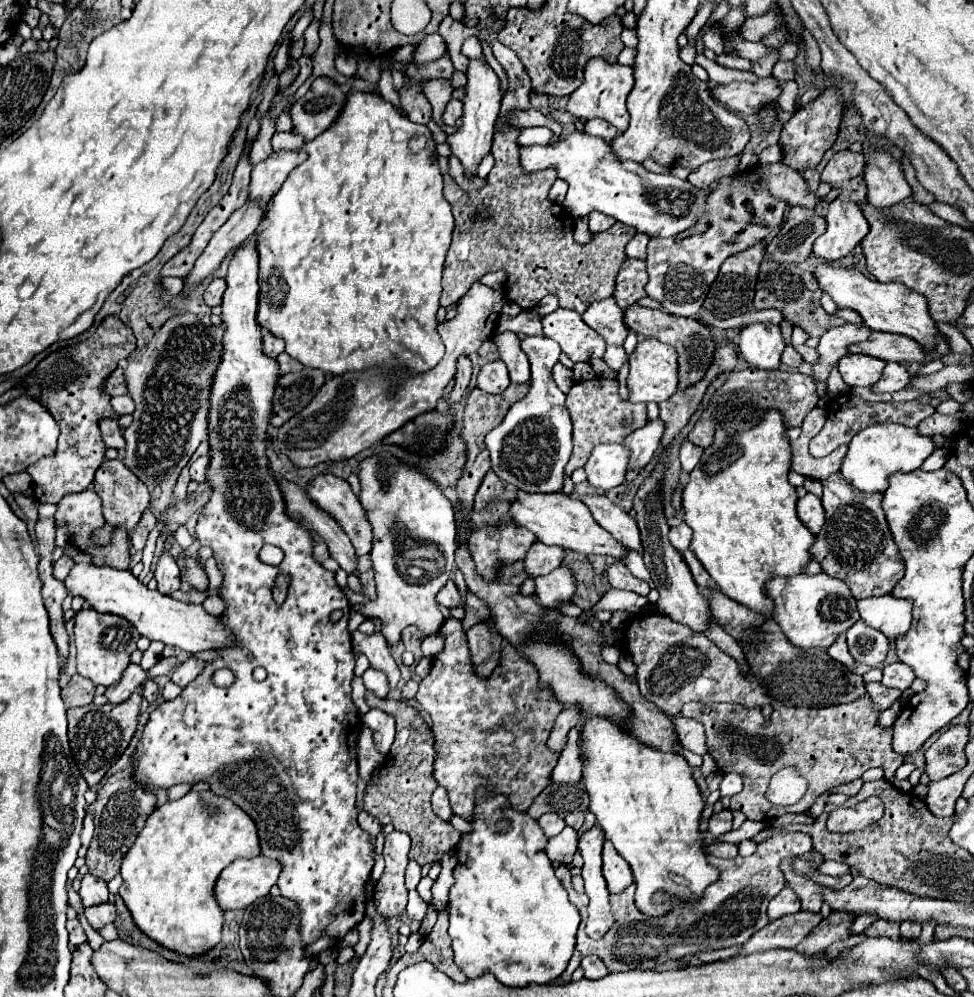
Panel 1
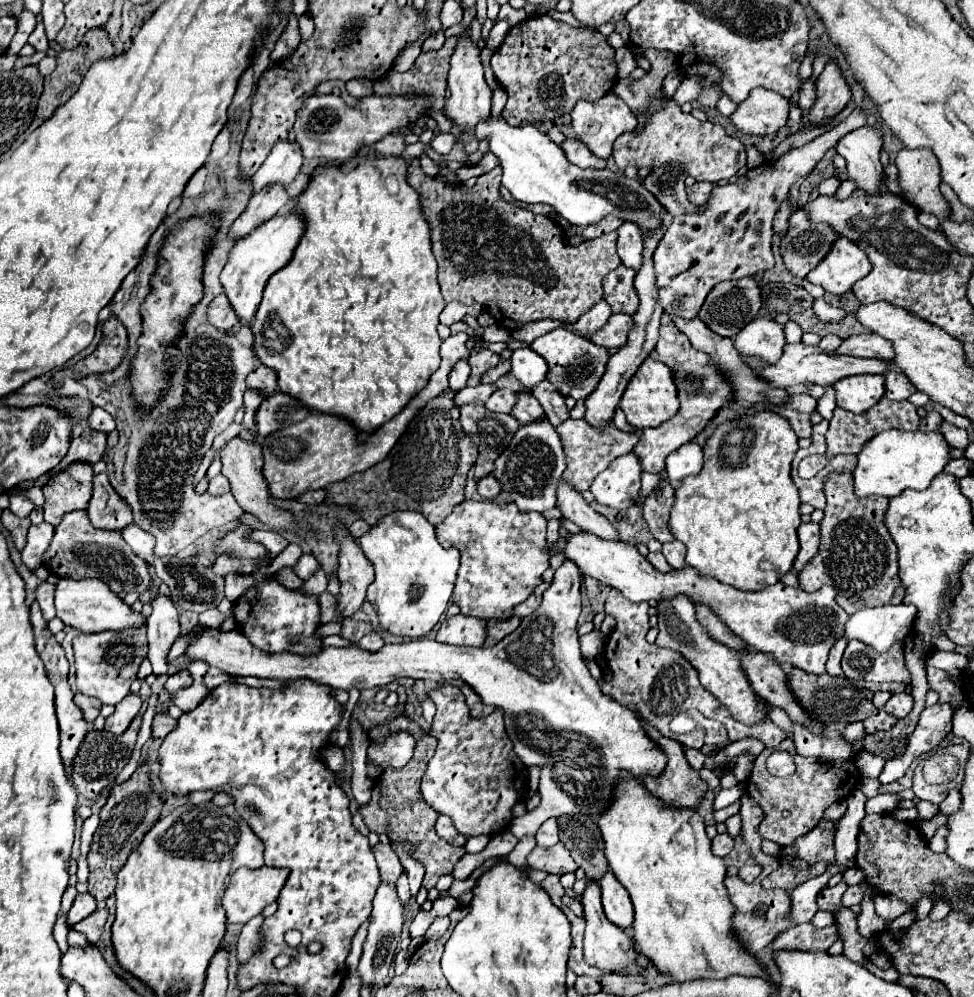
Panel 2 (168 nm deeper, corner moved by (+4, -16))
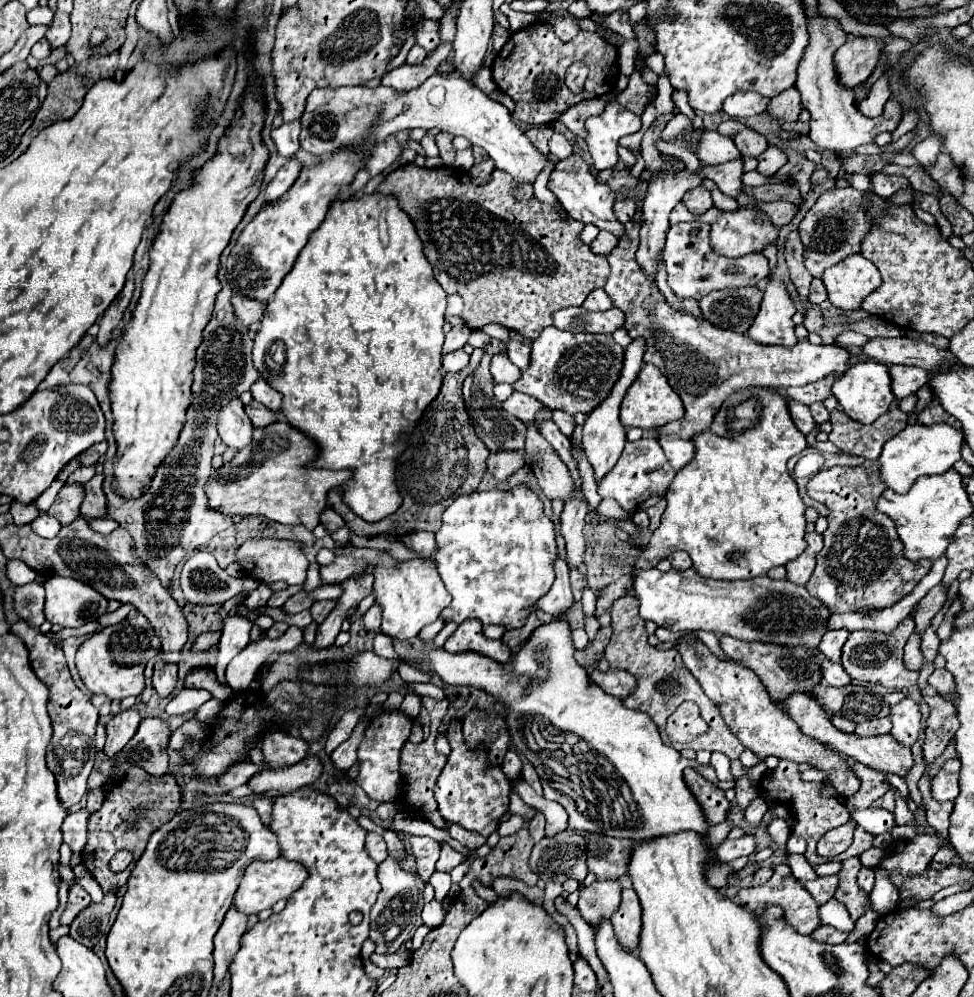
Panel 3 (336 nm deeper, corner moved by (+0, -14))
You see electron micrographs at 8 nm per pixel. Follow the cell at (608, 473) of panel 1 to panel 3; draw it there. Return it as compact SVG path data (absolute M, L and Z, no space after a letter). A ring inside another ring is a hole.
M641 438L637 442L627 442L625 450L621 454L621 458L617 460L617 464L613 466L611 472L607 472L599 486L597 492L601 498L613 498L617 500L617 504L633 514L637 510L647 510L649 506L657 504L661 500L661 496L665 494L665 490L669 488L671 480L675 478L675 470L671 468L671 464L667 462L659 442L655 442L657 438Z

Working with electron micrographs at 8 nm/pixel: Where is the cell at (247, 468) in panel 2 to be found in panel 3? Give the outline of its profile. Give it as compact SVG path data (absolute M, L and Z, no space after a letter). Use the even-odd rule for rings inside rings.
M233 398L227 406L219 410L219 438L225 442L227 448L235 452L247 448L251 444L253 424L245 414L245 406L239 398Z

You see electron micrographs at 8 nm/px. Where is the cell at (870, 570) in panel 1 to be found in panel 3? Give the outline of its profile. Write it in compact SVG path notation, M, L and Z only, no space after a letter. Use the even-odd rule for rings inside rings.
M865 460L855 468L833 466L821 470L809 480L807 492L829 506L829 528L823 532L825 546L817 554L817 566L807 582L807 590L831 610L853 612L863 606L887 608L911 594L929 572L929 560L915 564L903 558L903 544L899 542L895 524L883 512L875 510L875 500L883 494L877 460Z

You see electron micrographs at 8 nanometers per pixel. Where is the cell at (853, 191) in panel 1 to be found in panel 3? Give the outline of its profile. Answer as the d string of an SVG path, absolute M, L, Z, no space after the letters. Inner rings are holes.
M853 254L851 258L827 268L823 272L823 284L833 306L855 310L867 294L879 288L881 274L873 262L863 258L863 254Z

